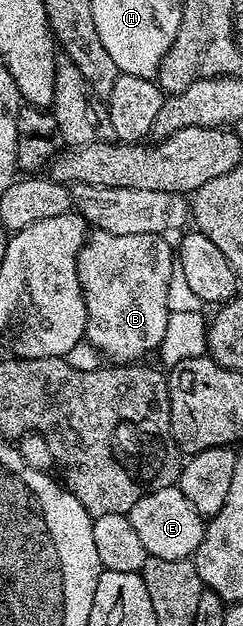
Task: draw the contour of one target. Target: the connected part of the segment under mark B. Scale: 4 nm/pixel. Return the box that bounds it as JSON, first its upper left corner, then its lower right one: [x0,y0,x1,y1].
[77,229,175,364]

